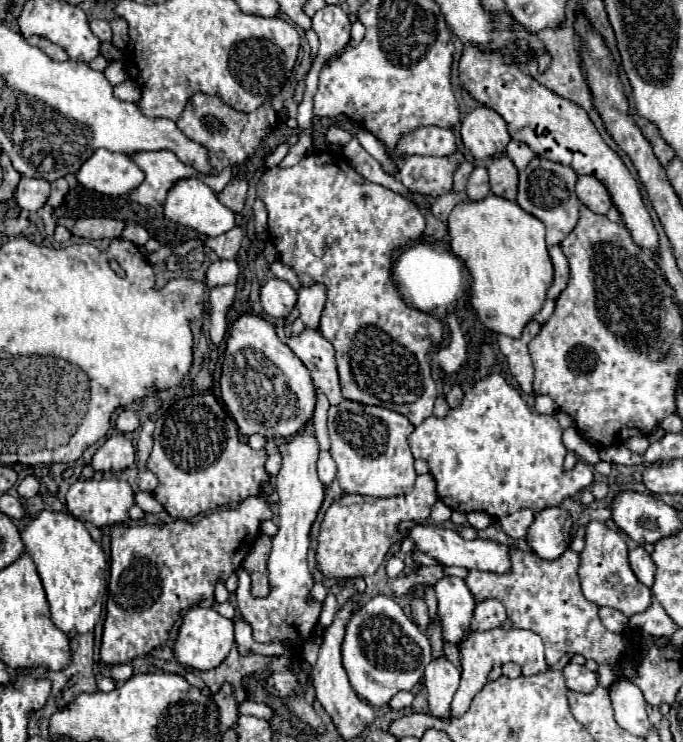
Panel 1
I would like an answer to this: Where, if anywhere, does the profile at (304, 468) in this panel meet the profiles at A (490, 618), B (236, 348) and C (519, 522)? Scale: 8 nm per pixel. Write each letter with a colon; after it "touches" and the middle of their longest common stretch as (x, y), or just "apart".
A: apart
B: touches (295, 434)
C: apart

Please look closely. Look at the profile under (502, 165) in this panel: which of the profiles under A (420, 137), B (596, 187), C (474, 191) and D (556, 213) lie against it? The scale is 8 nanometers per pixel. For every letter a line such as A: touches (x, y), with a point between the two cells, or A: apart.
A: apart
B: apart
C: touches (488, 178)
D: touches (517, 186)

